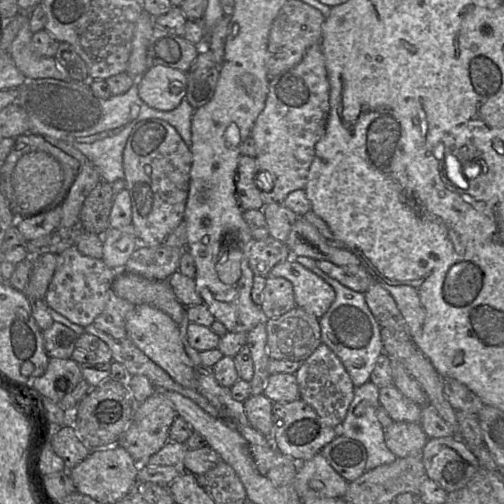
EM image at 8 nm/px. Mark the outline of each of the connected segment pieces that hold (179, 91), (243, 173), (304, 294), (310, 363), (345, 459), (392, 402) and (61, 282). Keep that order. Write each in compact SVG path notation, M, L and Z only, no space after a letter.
M150 65L136 80L139 97L150 107L170 111L185 98L187 72L164 65Z
M239 155L235 175L235 198L239 208L262 210L264 203L254 183L256 160L254 157Z
M296 261L275 265L268 274L286 278L293 286L297 307L320 319L335 300L334 289L322 278Z
M321 343L310 357L301 362L295 377L300 399L315 410L324 424L335 428L344 421L354 397L355 386L341 360L327 345Z
M337 436L321 451L331 467L348 483L366 471L367 452L363 444L346 436Z
M394 384L379 389L379 401L392 421L420 424L421 407L404 396Z
M75 245L58 256L58 264L44 302L72 323L85 328L103 311L116 272L110 269L102 259L83 255Z

